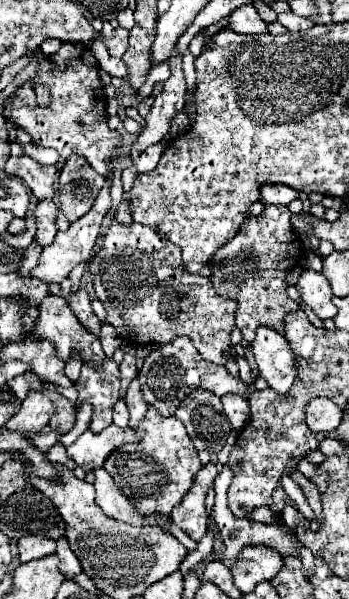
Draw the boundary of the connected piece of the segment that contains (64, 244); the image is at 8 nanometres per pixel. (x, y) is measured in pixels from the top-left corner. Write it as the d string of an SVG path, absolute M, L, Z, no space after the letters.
M108 175L106 187L102 187L102 191L100 191L96 203L92 205L92 209L90 209L84 217L80 217L74 225L70 225L68 231L64 231L64 233L58 231L56 237L54 237L54 241L52 241L52 245L48 245L48 247L42 249L42 255L40 255L40 259L38 259L38 265L30 271L32 277L42 279L46 285L62 283L78 263L88 261L88 259L92 257L92 247L94 247L94 241L96 241L96 237L98 237L100 221L102 221L102 217L104 217L104 215L108 213L108 209L110 209L110 183L112 183L112 175Z

